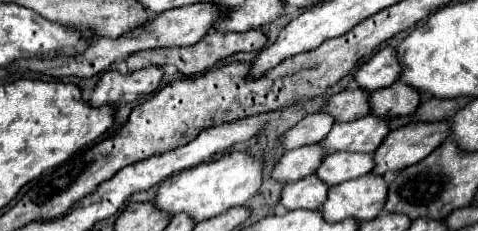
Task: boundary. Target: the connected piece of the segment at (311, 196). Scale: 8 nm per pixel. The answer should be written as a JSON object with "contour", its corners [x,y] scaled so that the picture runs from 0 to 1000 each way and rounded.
{"contour":[[[659,753],[630,771],[626,788],[605,788],[592,805],[588,883],[605,909],[638,900],[638,909],[667,909],[684,866],[688,805],[667,779]]]}

